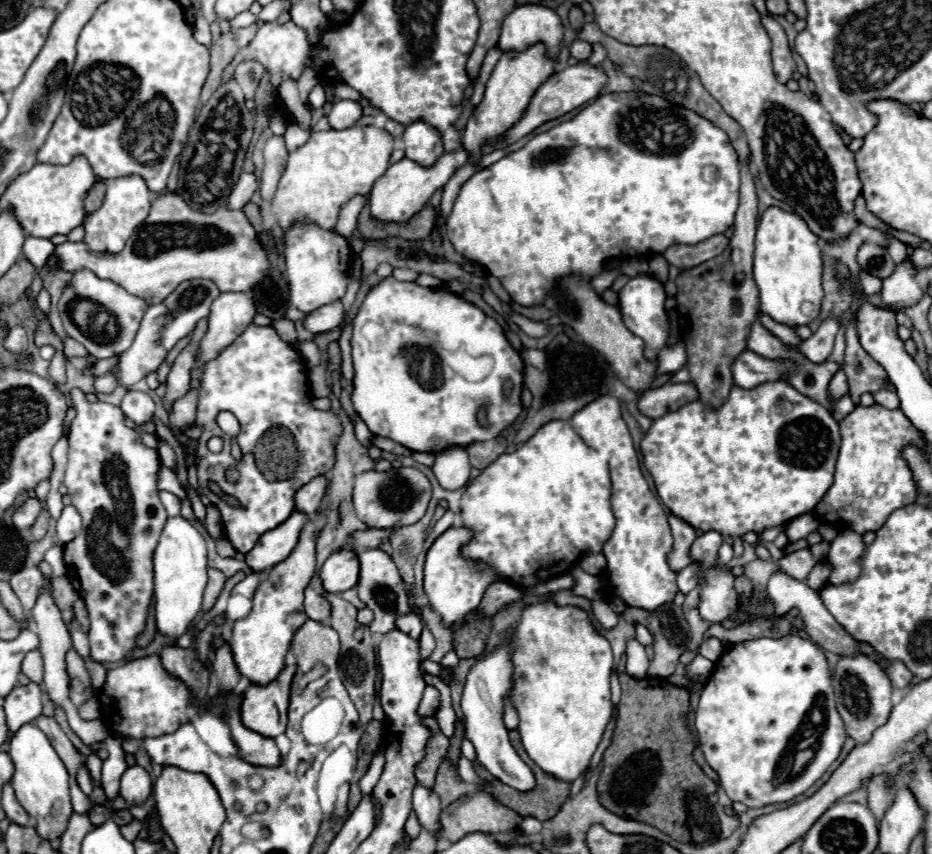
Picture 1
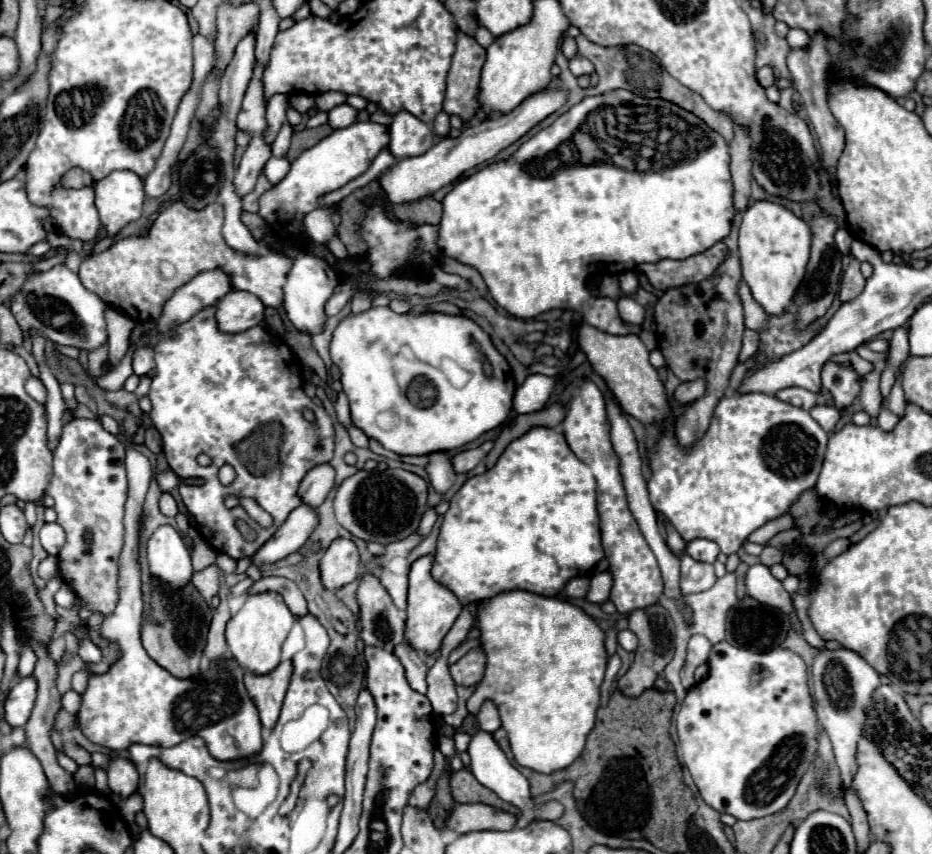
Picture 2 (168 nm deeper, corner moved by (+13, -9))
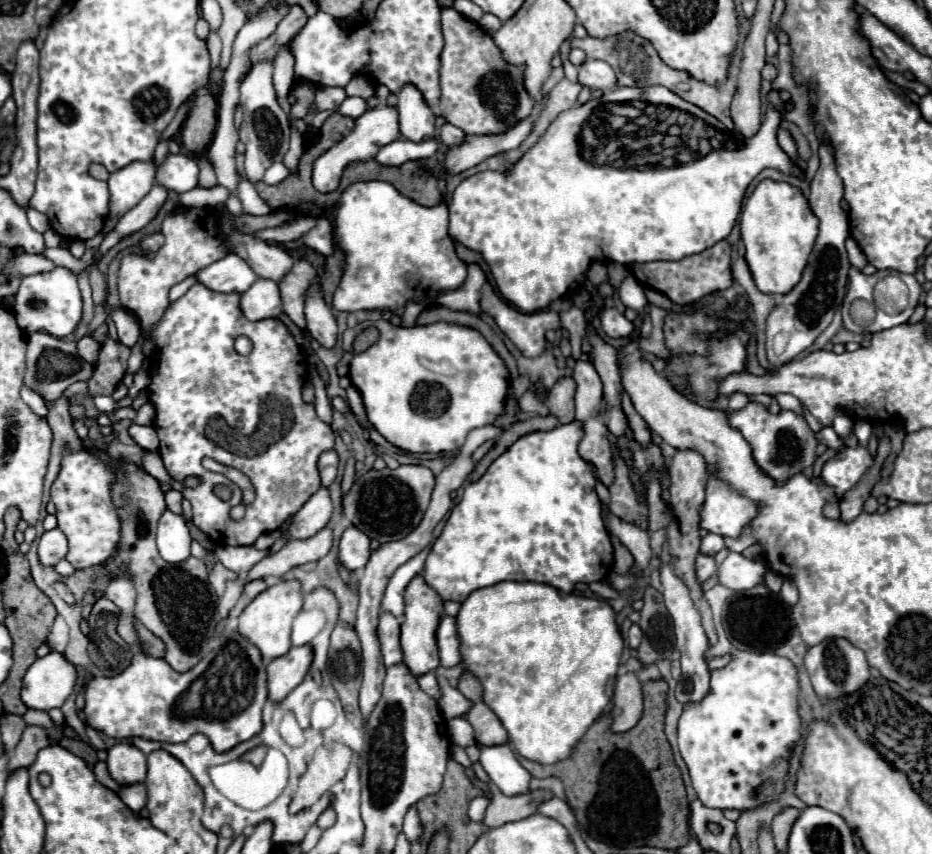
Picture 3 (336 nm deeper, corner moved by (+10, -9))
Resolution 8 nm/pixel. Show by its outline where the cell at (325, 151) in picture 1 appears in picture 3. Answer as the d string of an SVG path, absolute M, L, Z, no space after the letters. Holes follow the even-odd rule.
M382 106L382 108L372 108L366 110L358 120L356 126L350 134L346 134L336 146L332 146L330 150L326 150L322 156L316 158L314 168L312 168L312 184L318 192L334 192L340 186L340 178L342 172L348 164L352 162L366 162L376 158L378 150L390 142L394 142L400 136L398 132L398 112L394 112L394 108L390 106Z

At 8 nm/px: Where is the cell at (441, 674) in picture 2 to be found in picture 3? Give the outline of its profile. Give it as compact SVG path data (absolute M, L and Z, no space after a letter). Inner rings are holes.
M438 676L440 684L440 698L438 698L438 708L444 714L446 720L452 720L456 716L464 716L470 710L470 700L466 700L458 688L450 686L450 682L444 676Z

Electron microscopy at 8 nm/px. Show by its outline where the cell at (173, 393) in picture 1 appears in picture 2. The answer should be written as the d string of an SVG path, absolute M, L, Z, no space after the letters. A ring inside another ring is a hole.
M215 306L203 308L203 312L197 312L191 320L179 324L179 328L175 328L167 340L159 340L159 344L155 344L155 376L151 382L149 400L153 404L151 420L161 434L167 464L179 476L183 504L193 514L199 532L207 534L203 538L217 552L225 552L235 560L253 556L279 530L289 512L301 504L297 488L303 476L313 466L329 462L333 456L333 422L325 408L315 406L313 400L303 392L301 372L301 362L291 348L263 326L249 328L243 334L219 332ZM303 408L313 410L315 422L307 422L303 418ZM201 452L211 456L211 466L203 468L197 464L197 456ZM223 464L231 464L237 474L229 486L223 486L217 478ZM225 496L257 500L259 506L273 516L273 526L261 528L241 506L227 510L223 504Z

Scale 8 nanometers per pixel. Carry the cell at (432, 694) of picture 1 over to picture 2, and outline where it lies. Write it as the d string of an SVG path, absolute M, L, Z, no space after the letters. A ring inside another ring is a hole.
M399 644L395 648L395 656L401 660L401 664L405 666L407 670L407 680L409 680L409 686L421 694L427 692L427 682L425 682L425 676L427 676L427 664L425 660L419 656L419 652L415 652L409 644Z

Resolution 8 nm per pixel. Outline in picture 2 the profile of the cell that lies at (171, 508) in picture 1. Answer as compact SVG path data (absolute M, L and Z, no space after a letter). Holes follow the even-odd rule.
M163 492L159 506L161 506L161 512L163 512L165 516L175 516L175 514L177 514L177 502L175 502L173 496L167 494L167 492Z

